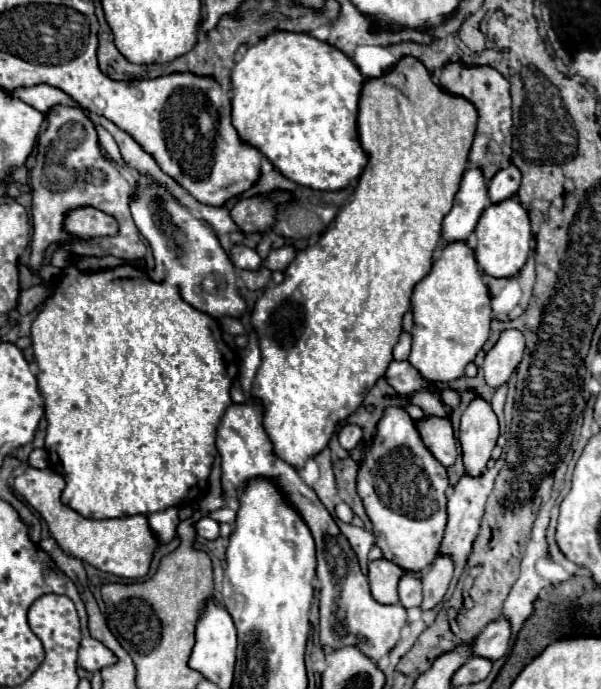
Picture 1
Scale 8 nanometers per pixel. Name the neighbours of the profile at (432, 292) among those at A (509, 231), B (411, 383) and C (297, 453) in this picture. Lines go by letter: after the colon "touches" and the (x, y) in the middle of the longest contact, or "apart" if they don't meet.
A: touches (477, 262)
B: touches (419, 372)
C: touches (419, 281)

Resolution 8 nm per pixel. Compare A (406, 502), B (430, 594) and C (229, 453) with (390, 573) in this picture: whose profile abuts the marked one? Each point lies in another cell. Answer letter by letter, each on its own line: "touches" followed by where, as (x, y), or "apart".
A: touches (395, 564)
B: apart
C: touches (375, 598)

